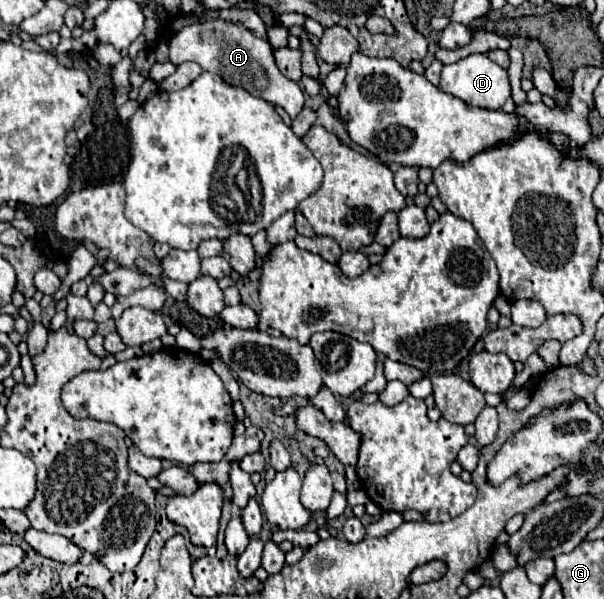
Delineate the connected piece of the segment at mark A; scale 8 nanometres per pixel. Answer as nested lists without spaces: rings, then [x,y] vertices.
[[[209,20],[201,24],[185,26],[171,42],[169,42],[169,58],[175,66],[183,62],[197,62],[203,70],[219,74],[227,84],[247,90],[251,96],[263,98],[275,106],[281,106],[289,118],[293,120],[303,110],[303,90],[289,78],[285,78],[273,58],[273,48],[269,42],[255,38],[243,26],[225,22],[225,20]]]

